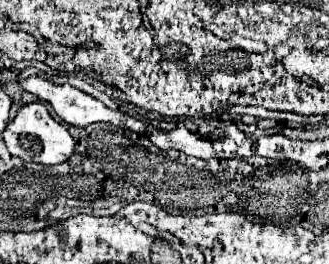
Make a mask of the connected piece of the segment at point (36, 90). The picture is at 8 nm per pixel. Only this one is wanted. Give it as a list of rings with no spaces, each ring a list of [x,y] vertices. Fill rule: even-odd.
[[[41,77],[23,79],[19,85],[37,99],[49,103],[65,123],[75,127],[87,127],[97,121],[111,121],[111,113],[115,113],[73,85],[55,85]]]

